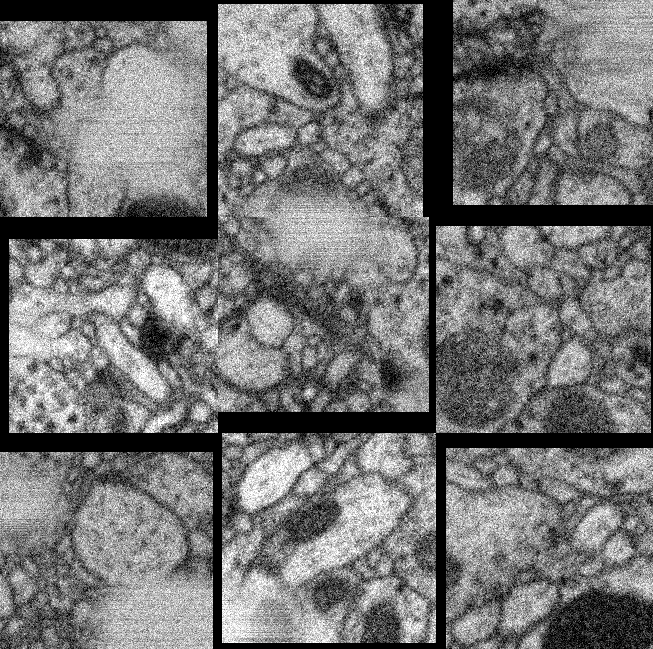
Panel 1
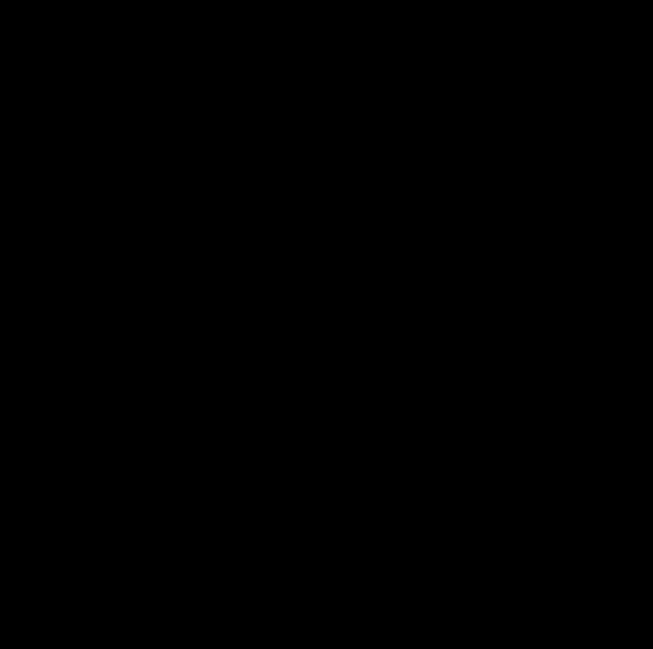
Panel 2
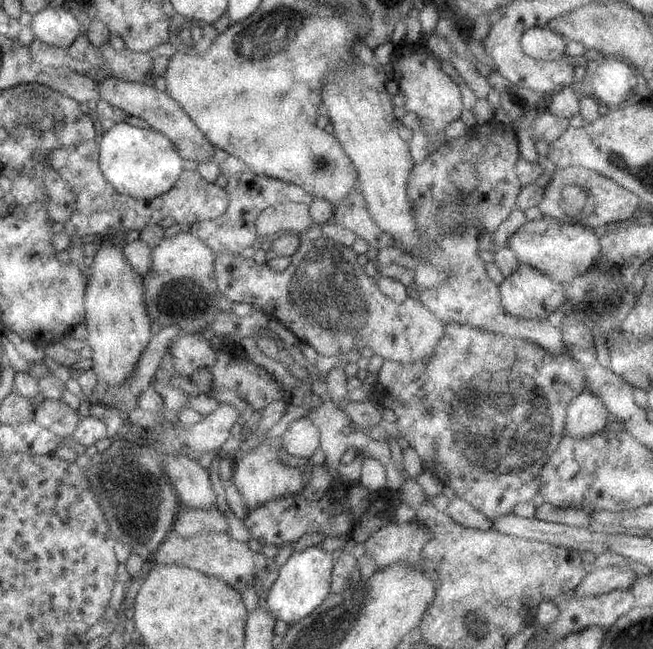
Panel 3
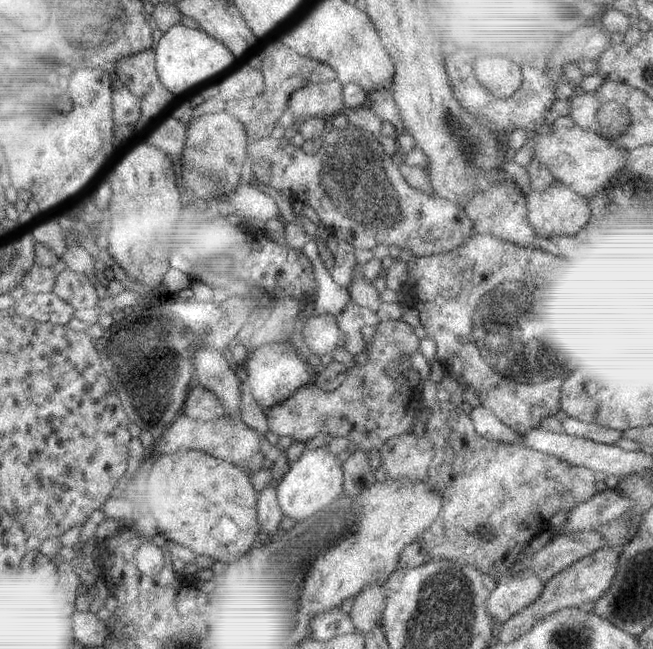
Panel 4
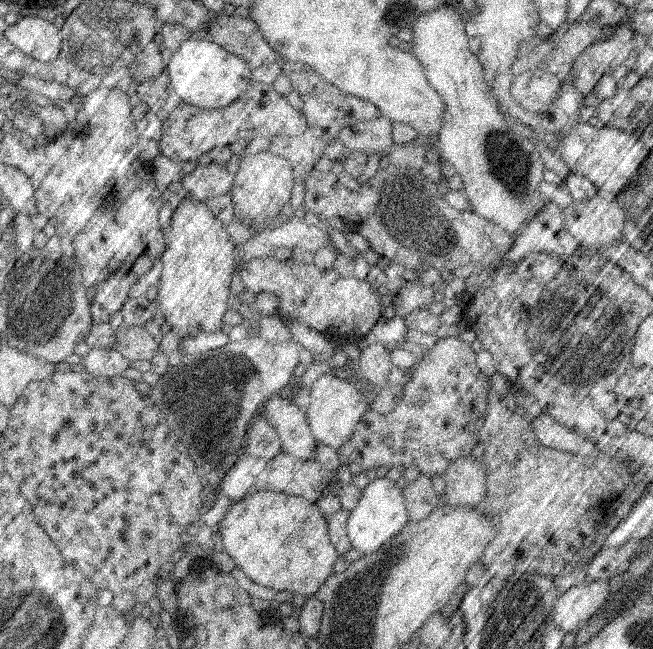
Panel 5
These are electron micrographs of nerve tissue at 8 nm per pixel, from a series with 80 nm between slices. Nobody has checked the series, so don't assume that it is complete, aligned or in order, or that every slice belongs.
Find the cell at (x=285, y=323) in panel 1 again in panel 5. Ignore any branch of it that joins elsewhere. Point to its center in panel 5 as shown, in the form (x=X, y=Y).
(x=375, y=362)

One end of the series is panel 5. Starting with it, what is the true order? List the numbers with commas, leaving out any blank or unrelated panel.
5, 4, 3, 1

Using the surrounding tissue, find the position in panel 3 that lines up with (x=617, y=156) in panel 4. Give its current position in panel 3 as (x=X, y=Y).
(x=581, y=240)

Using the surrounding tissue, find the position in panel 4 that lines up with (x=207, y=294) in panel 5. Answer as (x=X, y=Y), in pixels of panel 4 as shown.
(x=154, y=249)

